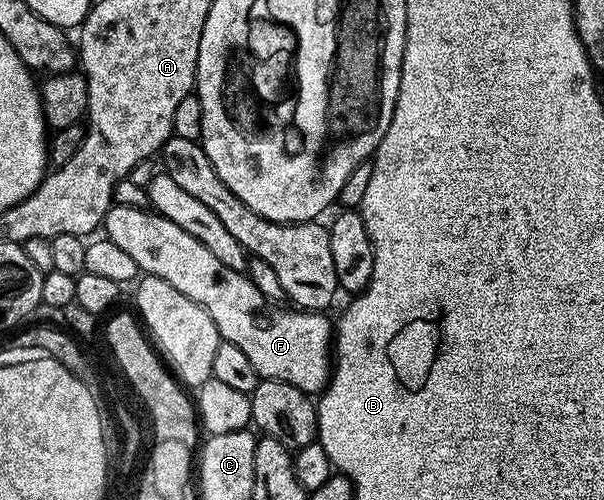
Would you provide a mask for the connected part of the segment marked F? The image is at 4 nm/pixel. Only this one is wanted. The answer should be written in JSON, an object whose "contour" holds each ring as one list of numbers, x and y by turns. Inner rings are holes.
{"contour":[[112,205,103,217,101,230,105,237,117,244,117,248,123,249,128,256,133,256,144,275,152,274,164,278,166,282,173,284,173,288,177,288,177,292,201,304,201,308,205,308,205,312,213,316,213,324,217,324,220,339,229,344,237,344,237,348,241,348,241,352,245,352,247,359,253,363,253,368,257,368,260,379,272,378,278,382,293,384,293,388,303,390,308,396,318,395,326,387,333,369,333,322,326,318,326,313,299,308,282,310,282,305,268,302,267,297,251,283,246,273,225,268,225,264,221,264,221,260,217,260,217,256,213,256,213,252,209,252,205,244,189,236,185,228,177,228,173,220,150,209]]}

